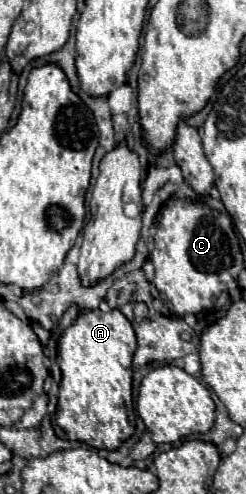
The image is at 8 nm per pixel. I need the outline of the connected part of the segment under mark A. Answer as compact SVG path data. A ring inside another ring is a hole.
M89 310L77 316L57 346L57 364L62 372L55 412L57 436L85 442L91 448L117 450L133 434L135 426L127 410L133 410L131 366L135 348L133 326L119 310Z

